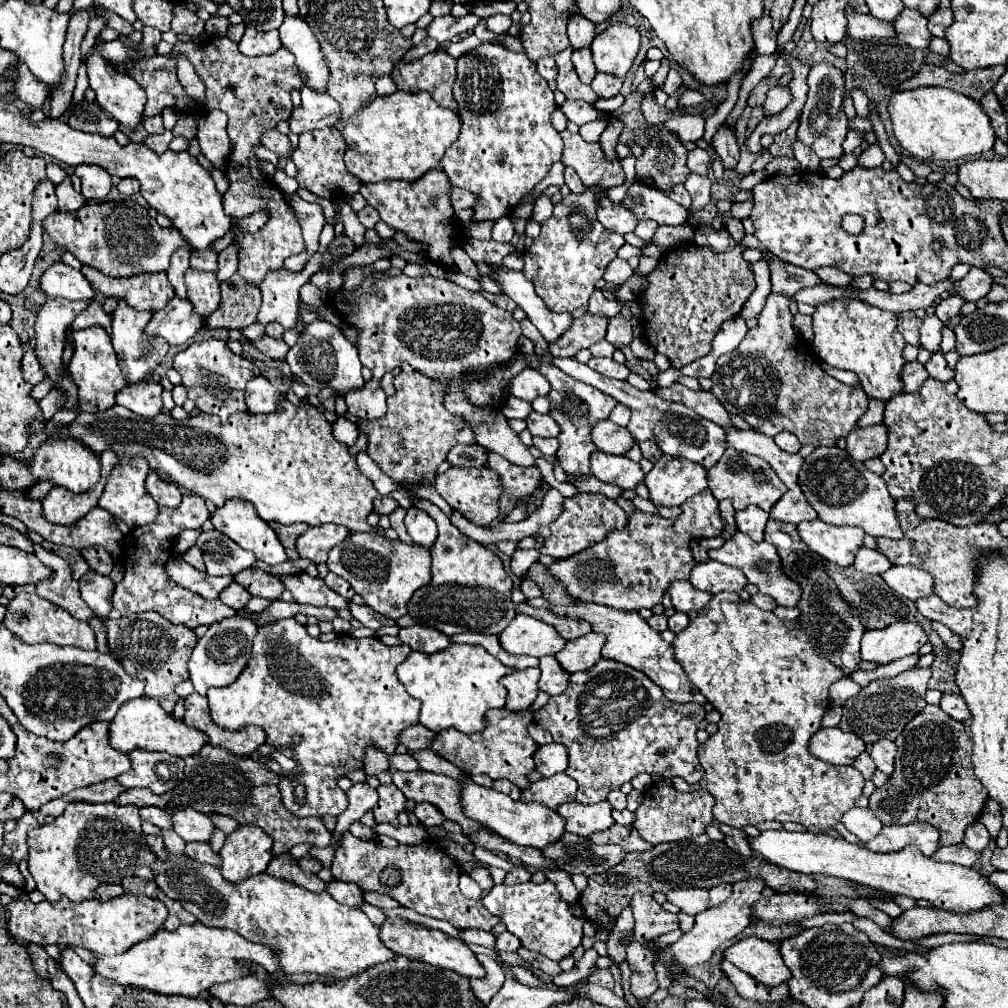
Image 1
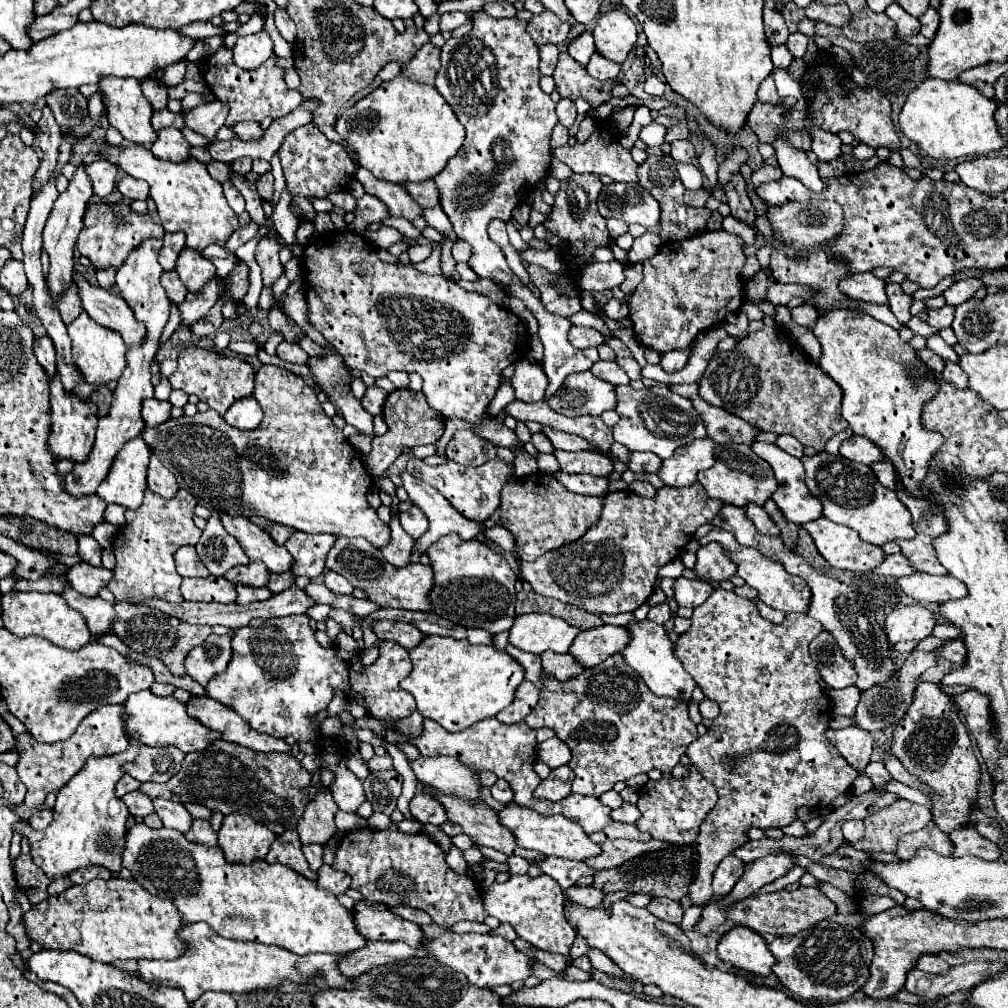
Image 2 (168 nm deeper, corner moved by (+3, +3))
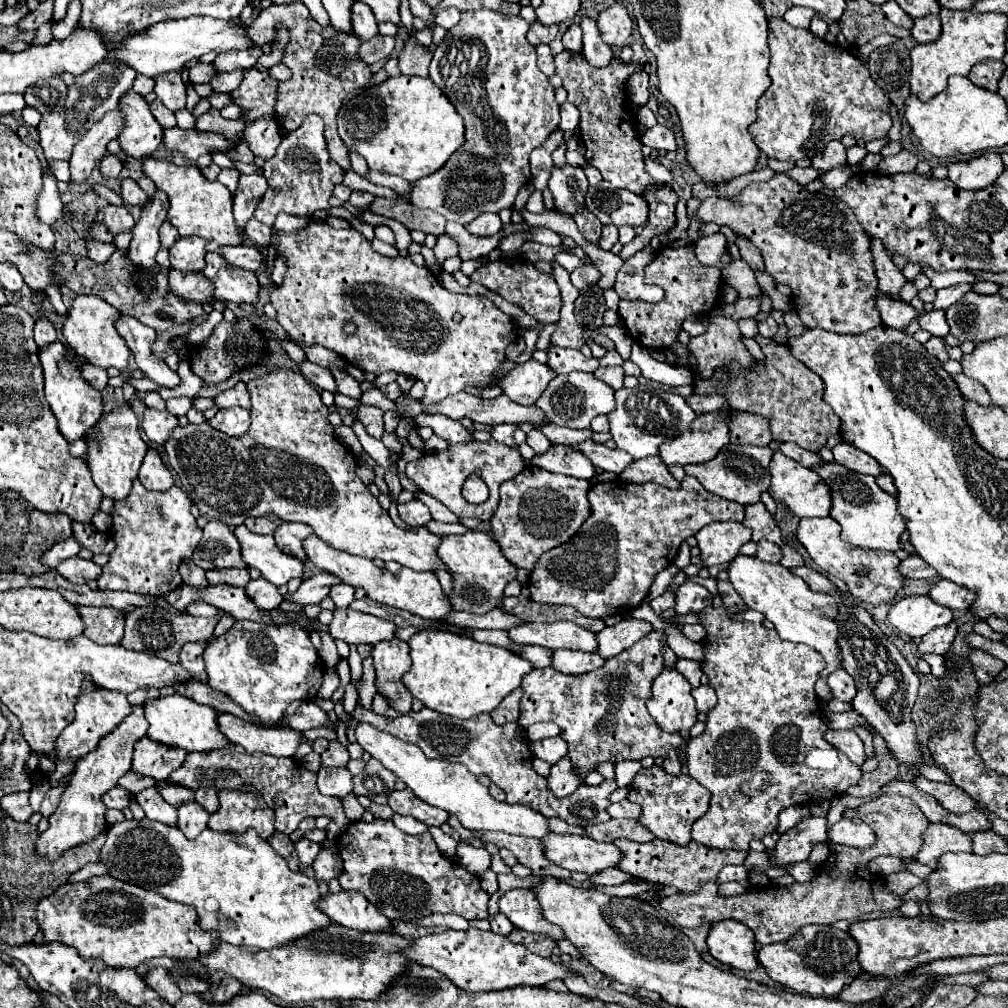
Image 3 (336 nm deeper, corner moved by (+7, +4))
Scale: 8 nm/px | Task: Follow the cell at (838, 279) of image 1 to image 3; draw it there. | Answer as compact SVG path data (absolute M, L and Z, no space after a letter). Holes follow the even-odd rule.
M880 297L880 301L876 301L876 307L880 309L882 321L892 329L906 327L910 323L910 319L914 319L918 315L912 305L908 305L904 301L888 299L888 297Z

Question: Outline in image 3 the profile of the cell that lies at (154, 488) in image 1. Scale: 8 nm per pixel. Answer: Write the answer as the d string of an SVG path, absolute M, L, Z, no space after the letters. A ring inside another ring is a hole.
M148 449L146 457L144 457L144 463L140 467L138 479L150 491L166 491L166 489L170 489L174 485L172 473L162 463L162 459L160 459L156 449Z

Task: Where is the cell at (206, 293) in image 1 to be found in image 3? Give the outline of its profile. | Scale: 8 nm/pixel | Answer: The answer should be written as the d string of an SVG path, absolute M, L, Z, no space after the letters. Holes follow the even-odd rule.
M188 237L178 239L170 247L170 263L174 269L180 269L184 273L198 273L204 269L204 257L206 257L206 241L200 237Z

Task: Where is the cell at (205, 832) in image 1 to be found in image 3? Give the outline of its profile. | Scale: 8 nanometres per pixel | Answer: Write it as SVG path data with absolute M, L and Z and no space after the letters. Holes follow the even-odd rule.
M154 787L140 791L136 795L136 803L144 809L146 817L152 821L160 821L164 825L176 825L176 821L178 821L176 807L168 805Z

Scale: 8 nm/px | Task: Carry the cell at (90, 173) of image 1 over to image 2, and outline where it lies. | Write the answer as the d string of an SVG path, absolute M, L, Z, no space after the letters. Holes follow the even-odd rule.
M96 160L96 162L86 166L86 172L92 178L96 196L104 198L104 196L108 196L112 192L114 182L116 182L116 174L118 174L116 164L112 164L108 160Z

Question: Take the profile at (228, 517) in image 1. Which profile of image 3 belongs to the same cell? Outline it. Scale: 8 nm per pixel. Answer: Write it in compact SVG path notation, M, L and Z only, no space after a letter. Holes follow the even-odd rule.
M246 525L234 527L234 533L242 547L242 559L248 567L256 567L264 579L270 583L286 585L292 577L302 577L304 565L280 551L272 535L256 535L246 529Z

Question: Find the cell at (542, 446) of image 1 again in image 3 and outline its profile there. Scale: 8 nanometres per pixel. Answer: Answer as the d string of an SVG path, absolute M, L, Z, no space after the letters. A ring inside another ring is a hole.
M532 429L530 433L528 433L528 439L526 439L526 443L540 455L540 453L546 453L548 451L548 447L550 447L550 441L538 431L538 429Z

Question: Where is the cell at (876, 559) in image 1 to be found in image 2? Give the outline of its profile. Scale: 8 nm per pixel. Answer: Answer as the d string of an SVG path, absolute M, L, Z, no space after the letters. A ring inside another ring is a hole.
M890 554L874 572L880 574L880 576L900 578L900 576L910 576L910 574L914 574L916 568L912 568L910 560L908 560L904 554Z

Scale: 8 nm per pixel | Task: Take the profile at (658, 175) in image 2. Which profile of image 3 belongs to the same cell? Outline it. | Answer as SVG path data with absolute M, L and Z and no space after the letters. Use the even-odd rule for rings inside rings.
M648 185L648 189L644 189L644 199L650 205L648 225L640 231L640 235L632 243L628 243L622 249L620 253L622 259L632 257L636 251L644 249L652 241L652 237L660 233L668 233L676 225L674 207L676 207L678 195L670 185Z

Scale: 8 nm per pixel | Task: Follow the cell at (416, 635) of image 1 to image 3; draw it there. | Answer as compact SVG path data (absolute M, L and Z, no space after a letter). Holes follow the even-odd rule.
M334 609L334 619L330 623L330 635L334 639L342 639L354 645L374 645L378 641L394 639L396 629L398 627L392 625L392 621L384 621L380 617L352 609Z

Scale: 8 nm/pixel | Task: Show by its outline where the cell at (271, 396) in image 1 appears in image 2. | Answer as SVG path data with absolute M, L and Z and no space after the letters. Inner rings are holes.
M248 396L248 398L232 404L222 418L224 418L224 422L228 422L234 428L252 430L252 428L258 426L258 422L260 422L262 416L264 414L260 410L260 404L252 396Z

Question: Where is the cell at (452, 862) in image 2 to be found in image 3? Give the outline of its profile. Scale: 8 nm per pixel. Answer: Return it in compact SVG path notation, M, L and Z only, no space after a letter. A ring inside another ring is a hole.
M430 827L430 833L432 833L432 837L434 837L438 849L444 853L444 857L454 859L454 853L456 853L456 845L458 845L458 841L454 841L454 839L448 837L446 833L442 833L440 827Z

